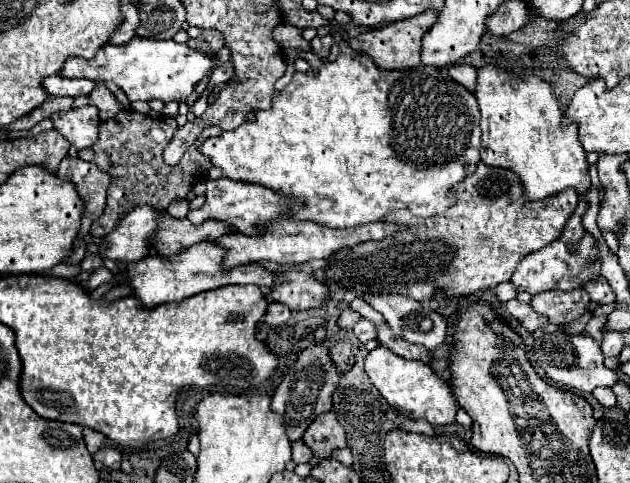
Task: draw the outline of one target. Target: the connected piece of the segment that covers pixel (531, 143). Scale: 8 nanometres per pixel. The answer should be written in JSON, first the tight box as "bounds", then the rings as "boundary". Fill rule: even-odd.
{"bounds":[475,66,589,248],"boundary":[[[485,66],[479,70],[475,96],[481,110],[481,162],[515,172],[523,184],[523,196],[527,202],[545,200],[567,188],[573,188],[577,192],[579,206],[567,220],[565,230],[559,238],[561,242],[569,244],[569,248],[575,248],[577,240],[581,240],[581,236],[587,232],[581,224],[581,218],[589,208],[589,162],[585,150],[581,148],[581,142],[577,140],[577,126],[561,124],[563,112],[551,92],[551,86],[537,76],[519,78],[511,72]]]}

